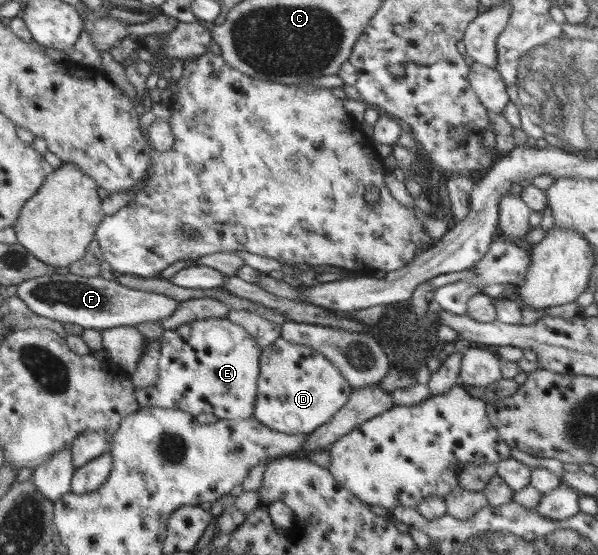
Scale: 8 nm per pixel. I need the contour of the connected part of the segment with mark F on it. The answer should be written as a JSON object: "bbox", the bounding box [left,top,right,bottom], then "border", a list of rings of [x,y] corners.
{"bbox":[17,273,179,330],"border":[[[72,273],[43,275],[23,281],[17,285],[17,296],[37,315],[61,321],[62,324],[74,323],[75,326],[84,327],[84,330],[108,330],[147,322],[162,322],[173,315],[179,303],[163,294],[128,288],[115,279]]]}

